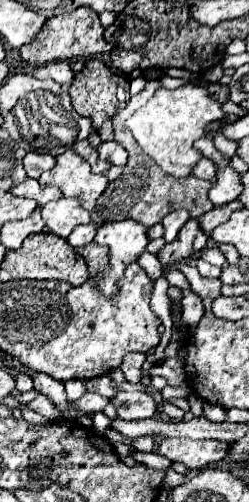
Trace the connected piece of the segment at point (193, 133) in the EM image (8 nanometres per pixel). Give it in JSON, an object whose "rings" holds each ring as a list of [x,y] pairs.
{"rings":[[[188,82],[176,90],[158,88],[148,104],[126,120],[126,126],[132,130],[132,136],[136,138],[144,154],[148,154],[164,172],[180,178],[188,176],[196,162],[202,158],[202,154],[192,148],[194,140],[206,134],[206,124],[222,118],[222,104],[210,96],[208,88]]]}

